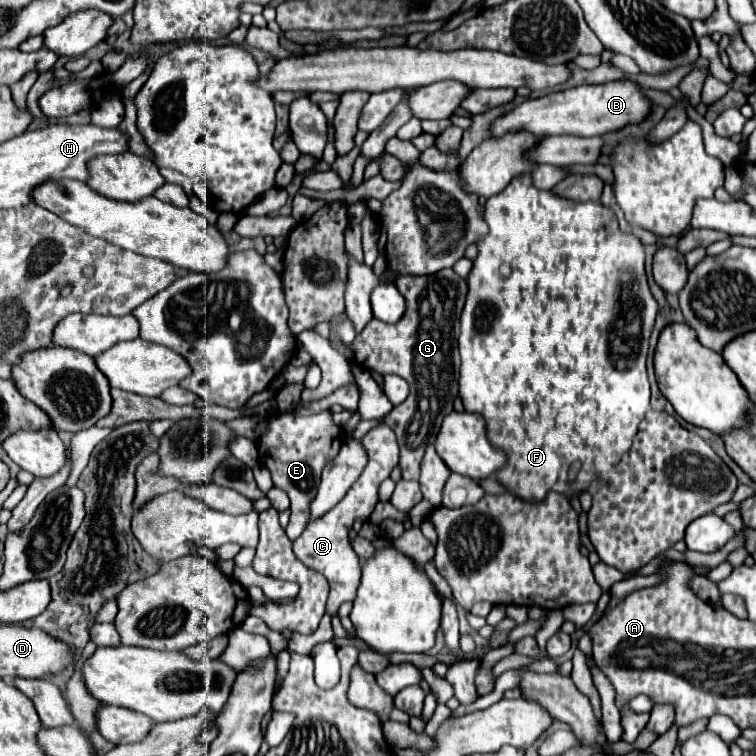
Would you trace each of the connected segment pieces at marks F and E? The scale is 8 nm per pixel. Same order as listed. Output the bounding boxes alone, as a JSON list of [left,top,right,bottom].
[[459,174,657,504],[257,410,345,540]]

